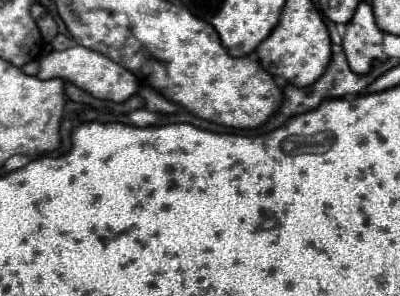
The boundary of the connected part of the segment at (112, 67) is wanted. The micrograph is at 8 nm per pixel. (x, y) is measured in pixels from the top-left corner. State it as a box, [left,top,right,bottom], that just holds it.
[37,46,139,102]

